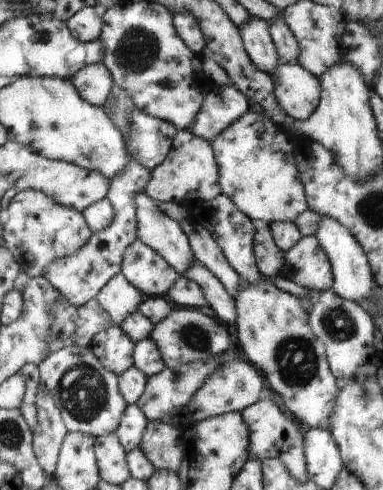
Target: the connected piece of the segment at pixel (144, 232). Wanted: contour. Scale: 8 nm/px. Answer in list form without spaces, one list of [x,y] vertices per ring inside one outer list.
[[[144,191],[139,192],[134,201],[136,202],[136,218],[138,239],[143,241],[151,249],[154,249],[163,259],[181,276],[193,261],[192,249],[182,227],[167,217],[158,208],[158,202],[151,199]]]

